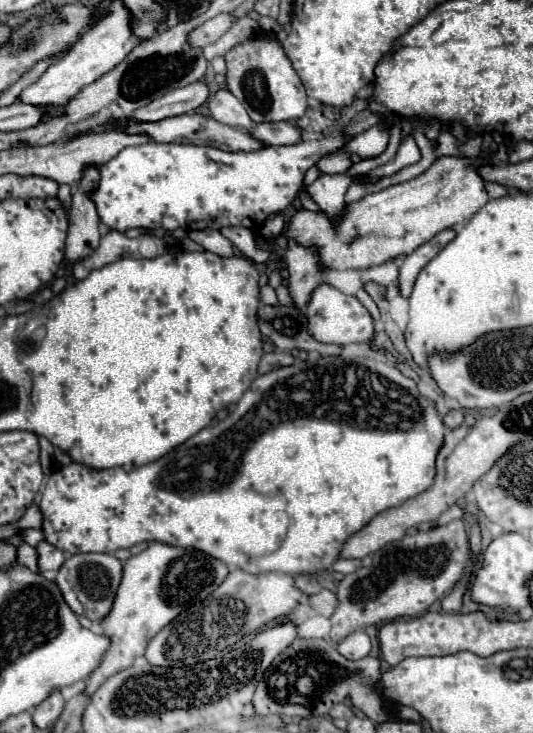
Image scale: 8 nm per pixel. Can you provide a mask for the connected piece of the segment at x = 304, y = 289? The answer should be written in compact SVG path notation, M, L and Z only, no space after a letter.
M290 241L286 249L286 265L288 265L288 293L294 301L296 309L304 309L310 301L310 293L322 283L324 271L316 259L316 249L304 249Z

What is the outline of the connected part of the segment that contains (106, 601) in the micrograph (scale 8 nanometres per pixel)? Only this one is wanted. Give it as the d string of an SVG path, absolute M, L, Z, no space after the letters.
M78 553L64 561L64 565L58 571L56 585L60 587L62 597L64 597L66 595L64 587L68 583L72 587L72 591L76 593L78 603L82 605L82 613L92 621L102 621L112 607L120 577L122 577L122 563L116 557L112 557L108 553Z

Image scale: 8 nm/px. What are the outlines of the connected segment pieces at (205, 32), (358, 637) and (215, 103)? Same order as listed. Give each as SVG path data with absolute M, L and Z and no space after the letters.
M222 13L214 19L204 21L202 25L194 27L188 33L188 43L190 47L206 47L210 43L216 43L232 25L232 15L230 13Z
M354 631L354 633L350 633L350 635L338 645L338 651L340 651L346 659L350 659L350 661L358 661L358 659L370 655L370 649L372 649L372 645L370 645L370 639L368 639L368 635L366 635L364 631Z
M218 89L214 95L210 95L208 109L210 109L210 115L224 125L240 127L240 129L250 129L252 125L252 119L248 117L246 109L228 89Z

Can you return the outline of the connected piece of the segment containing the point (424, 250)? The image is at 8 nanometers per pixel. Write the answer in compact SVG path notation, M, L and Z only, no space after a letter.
M444 229L444 231L440 231L438 235L434 235L430 241L426 241L424 245L420 245L412 255L408 255L408 257L404 259L404 263L402 263L402 267L400 267L400 279L398 279L402 297L408 297L408 295L410 295L410 291L412 291L412 287L414 287L414 281L416 281L418 273L422 271L422 267L424 267L434 255L438 255L440 249L454 239L454 235L456 235L454 229Z

